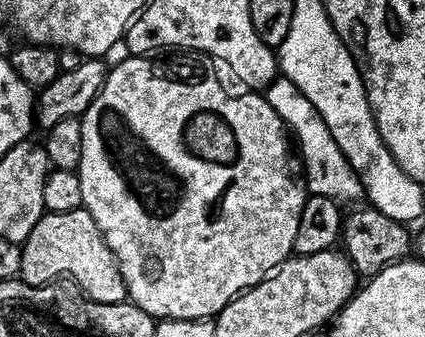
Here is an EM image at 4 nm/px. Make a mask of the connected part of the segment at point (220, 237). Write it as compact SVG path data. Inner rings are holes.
M127 56L124 59L124 62L108 69L101 92L97 92L93 104L89 104L81 116L81 152L77 173L81 180L82 209L88 210L93 216L97 228L103 233L103 239L119 261L128 299L136 306L156 320L214 319L215 315L223 311L225 304L249 287L256 286L262 278L278 270L281 263L292 257L298 220L309 193L300 159L293 153L293 142L283 121L262 93L252 92L247 98L231 98L231 102L223 102L223 90L219 90L219 86L211 86L211 82L207 82L207 86L167 86L167 90L163 90L163 78L159 78L159 74L147 66L147 56ZM123 126L127 126L128 132L135 137L139 145L136 150L133 143L123 142Z

